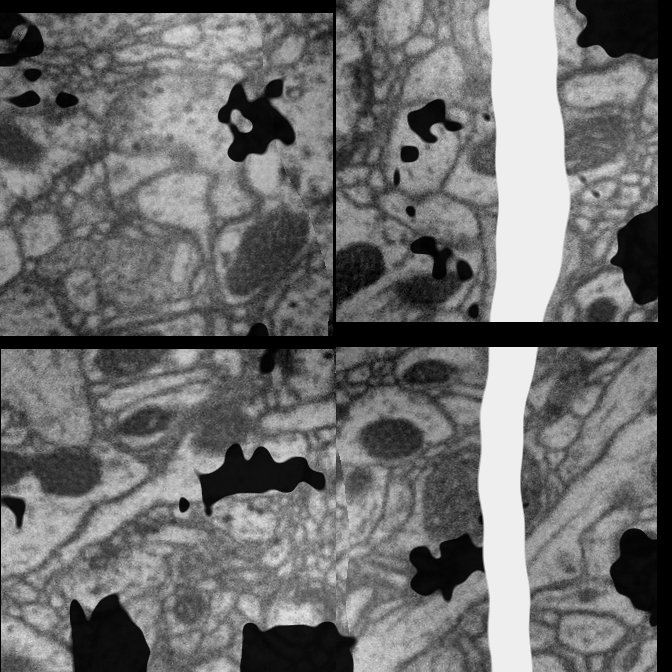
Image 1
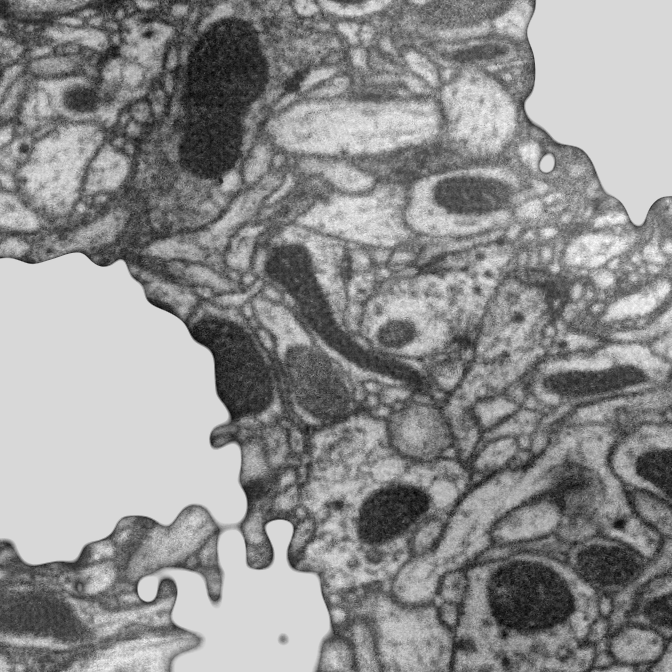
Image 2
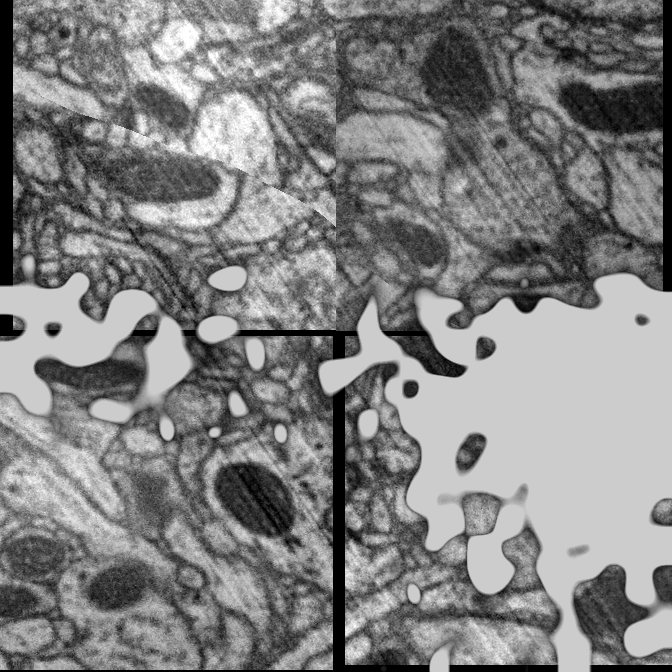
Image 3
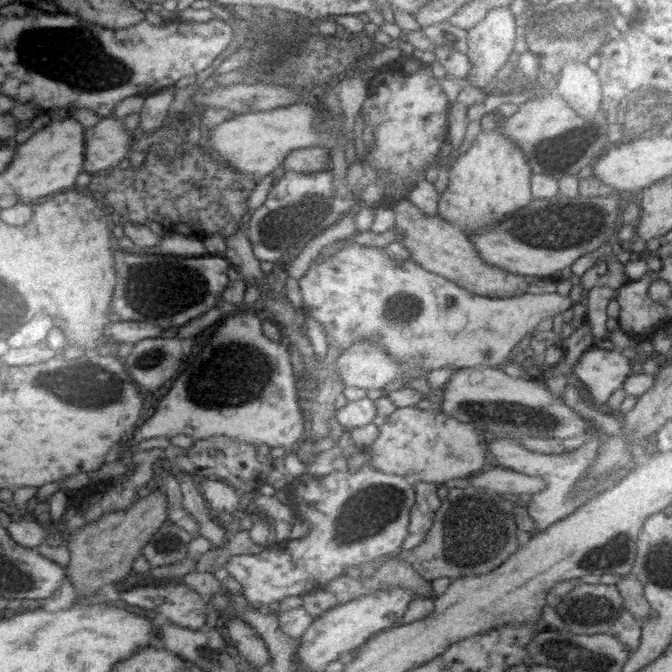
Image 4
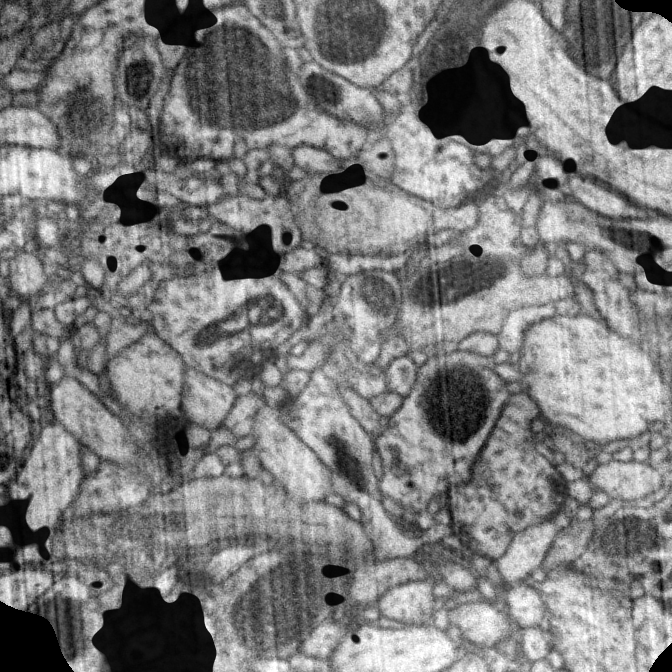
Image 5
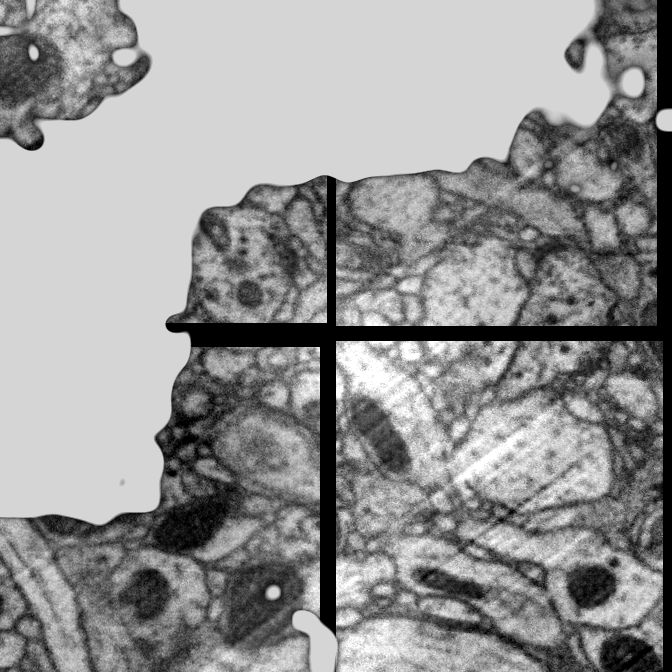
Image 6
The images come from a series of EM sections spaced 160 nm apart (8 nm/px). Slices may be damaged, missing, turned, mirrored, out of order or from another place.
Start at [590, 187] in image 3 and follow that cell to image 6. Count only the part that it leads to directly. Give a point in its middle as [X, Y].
[525, 152]

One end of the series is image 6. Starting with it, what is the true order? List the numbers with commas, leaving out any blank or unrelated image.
6, 5, 2, 3, 4, 1

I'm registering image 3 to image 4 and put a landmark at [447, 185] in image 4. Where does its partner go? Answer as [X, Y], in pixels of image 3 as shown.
[281, 171]

